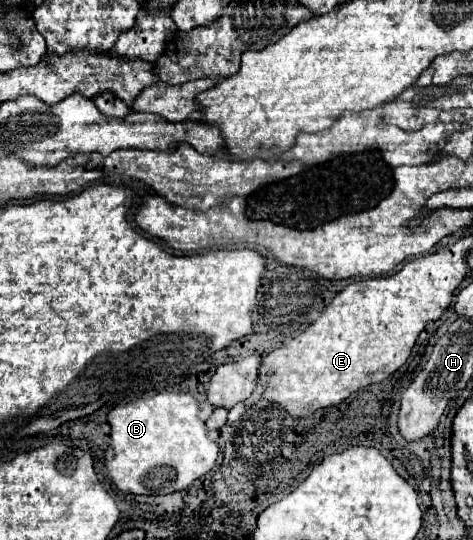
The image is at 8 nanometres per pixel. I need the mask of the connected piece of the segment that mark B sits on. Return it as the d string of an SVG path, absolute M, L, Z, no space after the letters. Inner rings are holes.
M165 391L145 400L115 406L109 416L111 444L105 450L107 476L121 492L173 494L205 476L219 456L217 444L207 436L199 418L197 400L184 392Z

